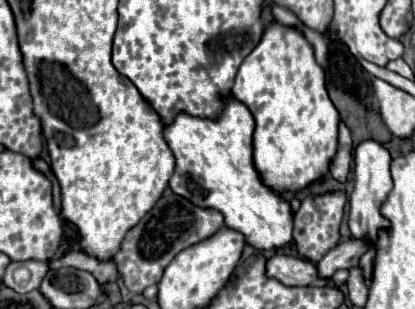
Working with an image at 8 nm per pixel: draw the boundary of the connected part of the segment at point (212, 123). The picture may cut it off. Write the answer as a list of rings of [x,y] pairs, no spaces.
[[[233,95],[227,97],[217,119],[179,113],[173,123],[163,127],[163,137],[175,155],[175,173],[169,187],[199,207],[213,207],[225,215],[225,225],[245,235],[255,249],[279,249],[293,239],[293,215],[289,203],[261,183],[253,167],[253,129],[251,111]]]

